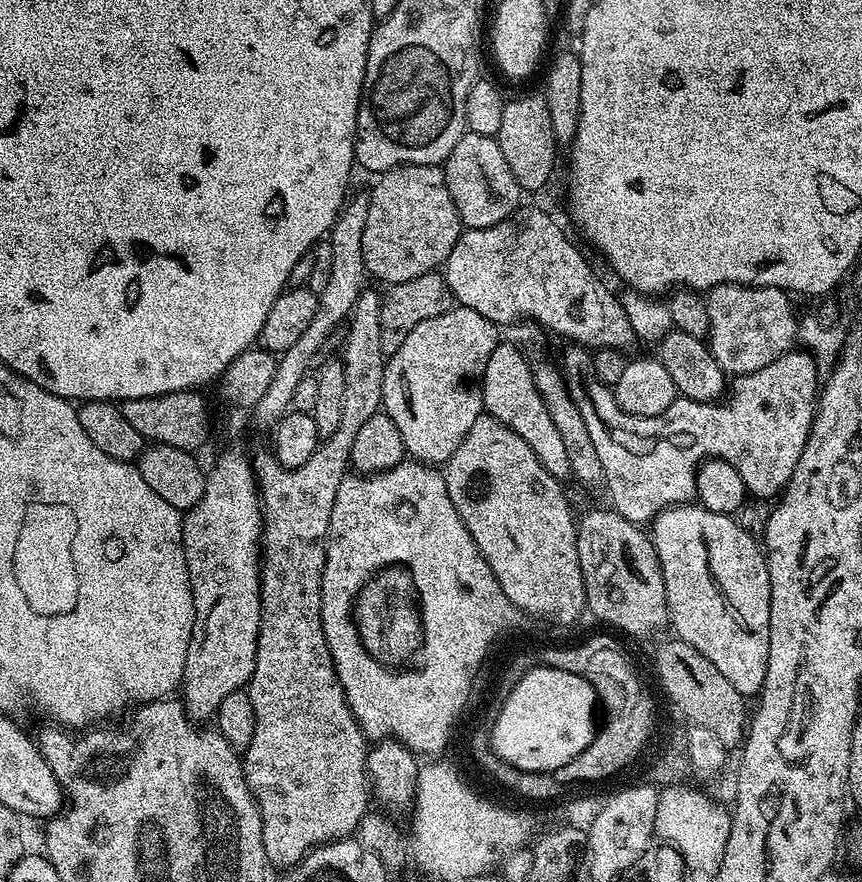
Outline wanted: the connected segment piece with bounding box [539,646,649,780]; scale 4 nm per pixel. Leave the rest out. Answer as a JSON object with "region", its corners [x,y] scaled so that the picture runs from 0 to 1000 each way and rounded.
{"region":[[[626,732],[626,754],[629,757],[646,757],[657,760],[661,764],[671,764],[691,783],[695,802],[698,804],[698,820],[693,824],[687,840],[657,868],[646,871],[651,884],[668,883],[668,881],[703,880],[713,875],[725,863],[732,862],[742,844],[747,841],[747,833],[752,829],[753,799],[748,789],[742,786],[738,771],[730,765],[730,760],[722,752],[715,739],[691,739],[687,748],[682,744],[673,744],[673,739],[659,739],[654,732],[638,735]]]}

